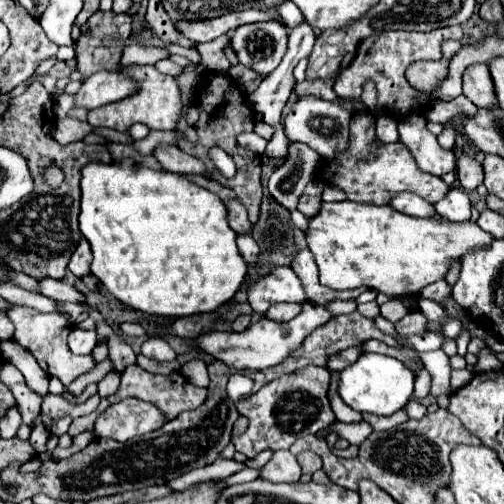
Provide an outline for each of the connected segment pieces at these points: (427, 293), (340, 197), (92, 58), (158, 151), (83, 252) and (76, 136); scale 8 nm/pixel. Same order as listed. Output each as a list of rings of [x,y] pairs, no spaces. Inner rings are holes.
[[[440,279],[440,281],[428,285],[428,289],[422,289],[422,291],[416,295],[418,301],[420,301],[420,299],[432,299],[432,301],[436,301],[436,303],[444,303],[444,301],[448,301],[450,297],[452,297],[452,285],[448,285],[446,279]]]
[[[326,185],[323,191],[323,201],[332,202],[332,201],[343,201],[347,198],[346,194],[336,186]]]
[[[96,11],[88,19],[88,31],[80,31],[80,37],[74,41],[76,51],[76,69],[86,77],[90,77],[96,71],[116,71],[120,67],[122,51],[132,35],[132,23],[134,15],[130,13],[114,13],[114,11]]]
[[[158,145],[154,149],[154,157],[160,161],[160,165],[166,171],[172,173],[196,173],[196,175],[206,175],[206,167],[200,159],[184,153],[180,147],[176,145]]]
[[[82,237],[70,263],[68,263],[68,269],[76,275],[76,277],[84,277],[90,273],[90,263],[92,263],[92,251],[90,251],[90,245],[88,241]]]
[[[62,119],[62,127],[56,127],[52,137],[60,143],[60,145],[68,145],[72,141],[80,141],[84,135],[88,135],[92,131],[92,125],[78,121],[78,119]]]

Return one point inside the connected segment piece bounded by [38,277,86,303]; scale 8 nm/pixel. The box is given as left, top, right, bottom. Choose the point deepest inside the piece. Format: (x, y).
(57, 290)

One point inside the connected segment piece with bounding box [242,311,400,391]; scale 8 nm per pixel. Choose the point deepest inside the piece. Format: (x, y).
(341, 332)

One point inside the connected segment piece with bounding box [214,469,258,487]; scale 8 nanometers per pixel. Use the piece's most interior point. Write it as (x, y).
(245, 475)

